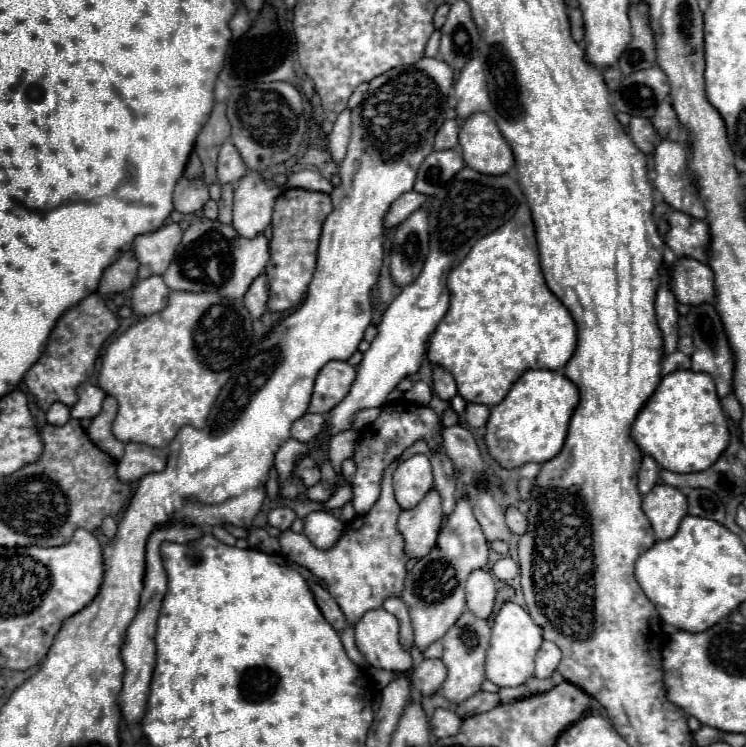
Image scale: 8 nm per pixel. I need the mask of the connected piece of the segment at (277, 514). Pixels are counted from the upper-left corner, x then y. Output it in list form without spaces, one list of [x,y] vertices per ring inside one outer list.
[[[277,507],[269,513],[269,525],[281,529],[281,531],[287,531],[291,527],[291,523],[295,521],[295,511],[289,509],[289,507]]]

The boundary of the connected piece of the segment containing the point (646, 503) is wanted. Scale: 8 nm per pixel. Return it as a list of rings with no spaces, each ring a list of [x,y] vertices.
[[[659,483],[643,497],[643,511],[653,525],[655,537],[669,539],[677,533],[683,515],[687,515],[687,499],[679,489]]]

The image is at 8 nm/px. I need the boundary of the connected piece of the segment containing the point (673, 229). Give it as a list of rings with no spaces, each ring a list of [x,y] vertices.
[[[671,211],[667,221],[669,221],[669,231],[665,235],[665,245],[677,257],[687,255],[701,263],[707,263],[707,257],[709,257],[709,227],[707,227],[707,223],[687,217],[687,213],[679,213],[679,211]]]

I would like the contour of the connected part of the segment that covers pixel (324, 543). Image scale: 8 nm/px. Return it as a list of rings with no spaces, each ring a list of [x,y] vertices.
[[[313,511],[305,517],[305,537],[317,547],[317,549],[329,549],[335,545],[335,541],[341,537],[345,525],[335,519],[327,511]]]

